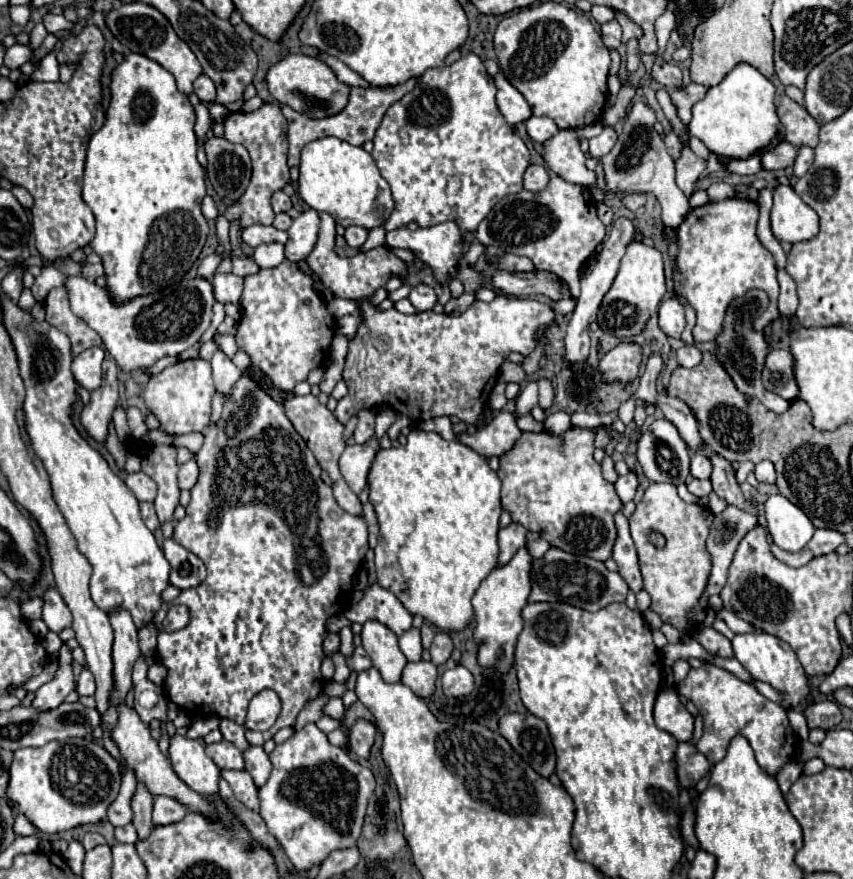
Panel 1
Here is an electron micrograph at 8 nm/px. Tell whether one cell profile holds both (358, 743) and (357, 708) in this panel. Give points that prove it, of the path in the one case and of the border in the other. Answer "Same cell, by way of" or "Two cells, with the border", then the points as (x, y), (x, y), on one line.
Two cells, with the border (347, 733), (348, 729), (353, 725), (353, 722), (356, 722), (358, 719), (367, 719), (374, 723)

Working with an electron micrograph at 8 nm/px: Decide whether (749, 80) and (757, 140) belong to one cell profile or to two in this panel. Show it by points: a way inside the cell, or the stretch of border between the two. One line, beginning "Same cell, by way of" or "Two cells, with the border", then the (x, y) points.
Same cell, by way of (753, 111)

